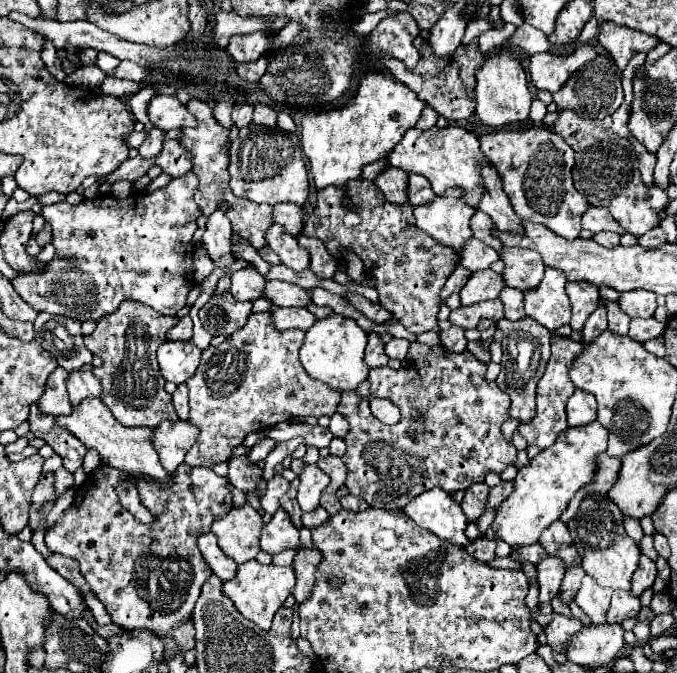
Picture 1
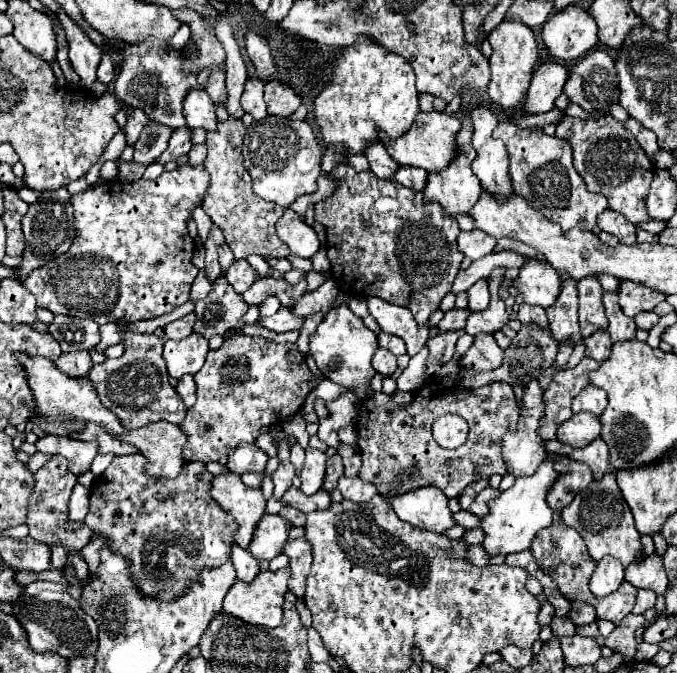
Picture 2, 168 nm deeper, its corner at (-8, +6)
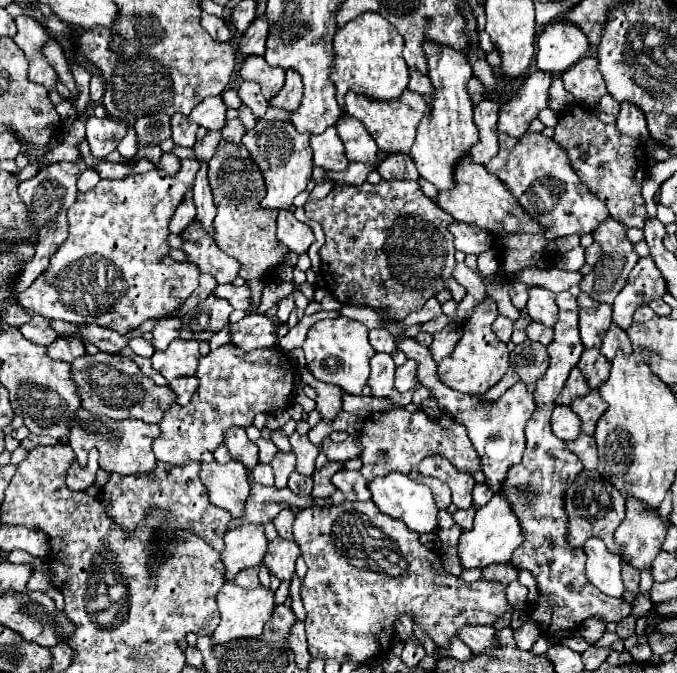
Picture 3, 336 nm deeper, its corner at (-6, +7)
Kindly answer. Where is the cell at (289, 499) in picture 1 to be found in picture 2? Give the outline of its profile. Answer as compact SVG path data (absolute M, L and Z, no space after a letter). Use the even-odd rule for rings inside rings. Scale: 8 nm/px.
M282 509L280 517L284 517L292 527L304 527L304 523L306 523L306 515L296 509Z

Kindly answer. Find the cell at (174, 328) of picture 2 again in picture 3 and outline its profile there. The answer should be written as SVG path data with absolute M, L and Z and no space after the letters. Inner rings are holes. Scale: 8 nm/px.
M162 318L162 320L158 320L158 324L152 330L152 334L154 334L154 348L156 350L164 350L174 338L178 338L180 326L182 326L180 318Z

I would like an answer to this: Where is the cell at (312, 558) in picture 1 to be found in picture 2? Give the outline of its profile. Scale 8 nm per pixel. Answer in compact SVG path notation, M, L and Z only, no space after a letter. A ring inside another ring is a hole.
M304 537L300 539L292 539L286 541L282 553L290 557L290 581L288 581L288 589L302 599L304 597L304 585L306 585L306 577L310 571L310 563L312 563L312 547L308 545L308 541Z

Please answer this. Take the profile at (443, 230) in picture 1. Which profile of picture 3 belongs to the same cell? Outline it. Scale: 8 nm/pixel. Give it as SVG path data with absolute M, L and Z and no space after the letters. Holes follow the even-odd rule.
M426 44L426 58L430 68L430 80L436 88L432 96L432 118L422 120L418 126L418 134L412 146L412 160L420 172L420 176L434 184L438 190L454 188L454 168L462 156L470 154L470 148L478 142L478 128L474 124L474 104L468 94L468 80L472 76L472 68L466 56L454 52L446 46Z

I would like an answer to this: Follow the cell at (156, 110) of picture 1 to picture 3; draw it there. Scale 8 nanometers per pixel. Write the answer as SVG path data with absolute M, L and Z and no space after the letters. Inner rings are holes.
M210 96L202 100L202 104L194 106L188 120L204 126L206 130L222 130L226 124L226 106L220 96Z

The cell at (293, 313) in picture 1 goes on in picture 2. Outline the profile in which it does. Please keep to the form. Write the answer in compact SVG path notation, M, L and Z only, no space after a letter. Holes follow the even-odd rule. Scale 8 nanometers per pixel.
M280 307L276 315L266 317L266 319L260 317L258 323L260 323L262 327L266 327L268 331L274 331L274 333L286 333L286 331L292 331L292 329L302 327L304 317L294 317L294 315L292 315L292 309Z

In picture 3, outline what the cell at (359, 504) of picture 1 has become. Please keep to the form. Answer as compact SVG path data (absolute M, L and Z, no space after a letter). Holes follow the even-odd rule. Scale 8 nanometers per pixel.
M338 470L332 476L332 484L346 496L346 500L356 502L356 500L370 500L370 490L368 482L360 472L350 472L350 470Z

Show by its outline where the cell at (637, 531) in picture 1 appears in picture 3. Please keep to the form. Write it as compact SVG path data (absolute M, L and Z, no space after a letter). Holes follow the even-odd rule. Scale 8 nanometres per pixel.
M622 564L622 578L624 578L624 586L638 594L638 584L640 584L640 572L636 568L630 568L630 564Z

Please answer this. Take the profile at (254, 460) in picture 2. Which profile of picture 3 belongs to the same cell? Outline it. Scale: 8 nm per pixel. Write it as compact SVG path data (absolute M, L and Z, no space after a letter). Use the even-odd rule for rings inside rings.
M242 428L228 430L224 444L228 446L232 460L242 462L248 470L252 470L258 464L258 446L248 440L248 436Z

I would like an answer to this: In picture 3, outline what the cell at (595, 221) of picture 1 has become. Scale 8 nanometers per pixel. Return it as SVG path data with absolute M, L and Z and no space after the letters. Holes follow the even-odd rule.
M614 218L604 220L604 222L594 230L594 240L602 246L604 254L602 254L602 258L594 264L594 270L592 270L588 276L584 276L584 280L582 280L582 284L580 284L580 290L586 292L588 296L592 296L592 298L598 300L598 302L608 302L608 304L612 304L614 298L616 298L616 294L624 288L626 278L628 278L630 270L634 268L634 264L638 262L640 256L634 252L632 242L626 238L626 226L624 226L624 224L618 224L618 220L614 220Z

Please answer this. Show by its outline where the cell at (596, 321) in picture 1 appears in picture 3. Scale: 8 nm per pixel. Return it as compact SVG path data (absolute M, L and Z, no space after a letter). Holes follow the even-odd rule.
M588 348L582 352L578 368L586 374L590 388L598 388L610 374L610 362L602 356L600 348Z

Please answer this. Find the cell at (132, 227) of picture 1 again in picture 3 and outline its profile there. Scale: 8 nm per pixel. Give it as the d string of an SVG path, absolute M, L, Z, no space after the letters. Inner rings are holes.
M184 158L176 176L168 176L162 170L152 170L144 174L132 174L122 180L100 180L96 188L78 192L74 206L68 210L70 236L56 250L46 272L42 272L42 276L38 276L34 284L16 300L24 308L34 310L44 318L60 318L72 324L96 322L120 334L138 328L148 318L162 318L168 312L180 308L196 290L200 272L190 262L172 260L168 244L168 222L174 216L178 204L184 200L184 194L194 188L198 170L198 160Z

